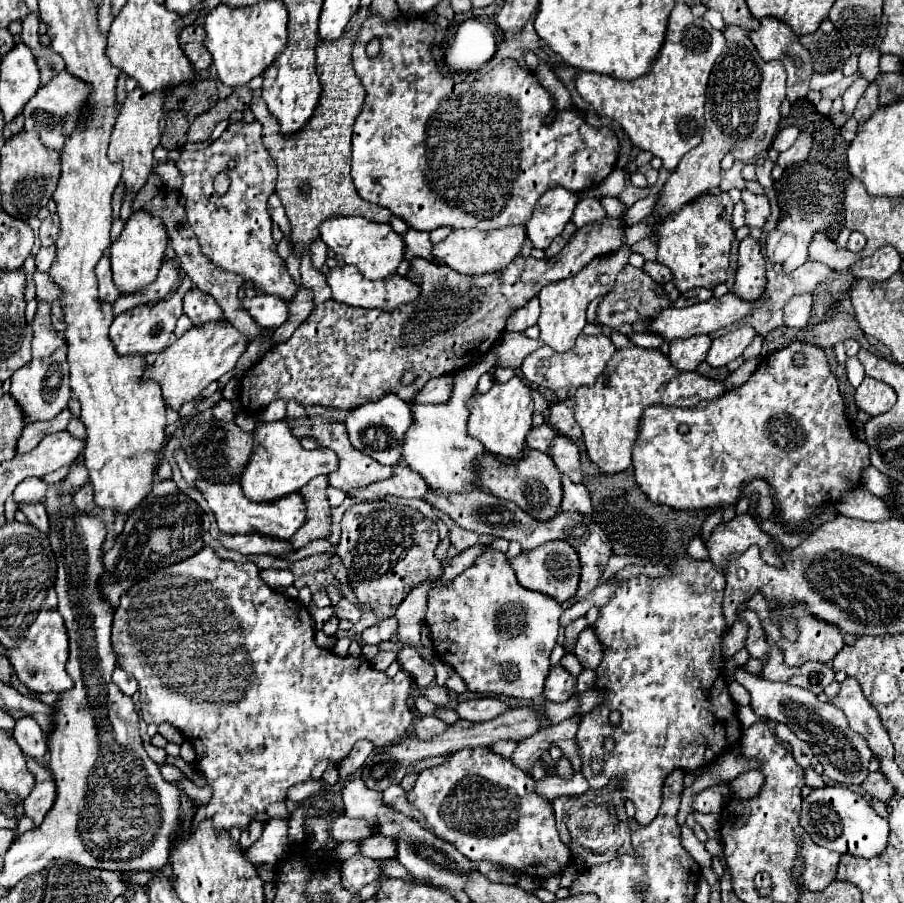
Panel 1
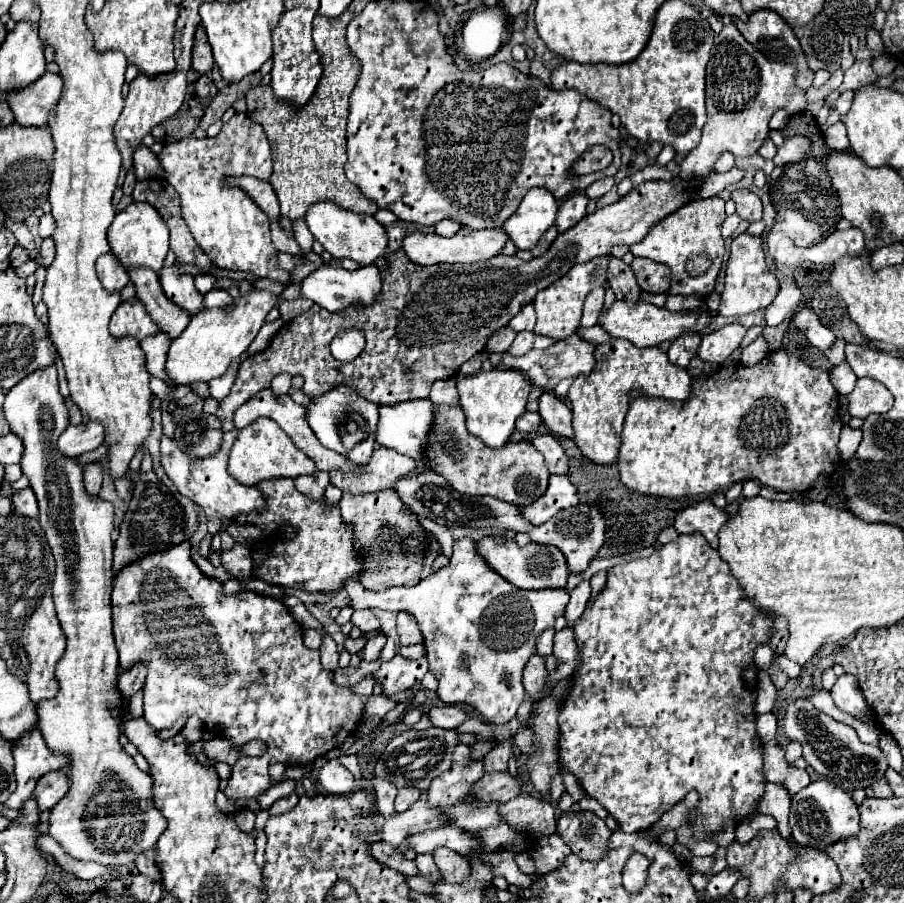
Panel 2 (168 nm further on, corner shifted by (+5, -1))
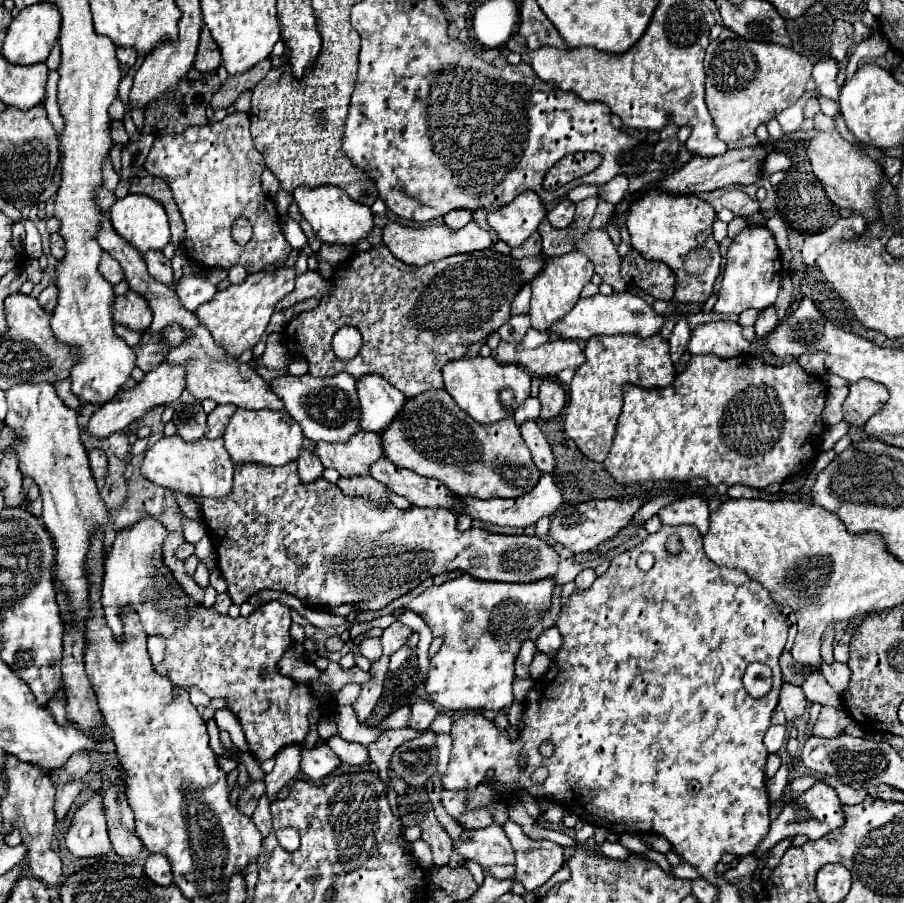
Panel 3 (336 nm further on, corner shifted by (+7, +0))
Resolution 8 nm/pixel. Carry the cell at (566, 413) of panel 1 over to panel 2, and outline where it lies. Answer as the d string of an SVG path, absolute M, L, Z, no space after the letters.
M544 392L540 396L540 416L550 432L554 432L556 436L572 438L572 412L552 392Z

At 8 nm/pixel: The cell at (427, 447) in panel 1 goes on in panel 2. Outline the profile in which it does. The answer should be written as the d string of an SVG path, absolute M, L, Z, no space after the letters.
M408 400L408 402L398 402L390 406L378 406L380 418L378 418L378 428L376 428L376 442L380 446L398 450L400 454L406 454L418 462L420 470L428 470L424 466L424 444L434 420L434 404L426 400Z

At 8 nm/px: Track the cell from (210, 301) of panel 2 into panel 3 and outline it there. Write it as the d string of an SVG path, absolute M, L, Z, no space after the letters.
M190 275L190 277L182 277L180 285L176 287L176 293L180 297L180 303L190 309L196 311L202 303L210 301L216 295L216 285L208 283L202 275Z

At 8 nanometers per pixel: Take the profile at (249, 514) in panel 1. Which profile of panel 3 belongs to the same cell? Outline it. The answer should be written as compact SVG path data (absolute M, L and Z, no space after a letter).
M178 435L162 437L154 443L152 449L146 451L142 463L142 475L156 485L162 485L170 491L180 491L186 497L228 497L232 493L232 473L234 463L230 461L222 439L200 439L194 443L182 441Z

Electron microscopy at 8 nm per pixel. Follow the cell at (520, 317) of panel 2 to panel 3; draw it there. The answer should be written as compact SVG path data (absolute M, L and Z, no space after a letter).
M530 285L522 287L512 303L512 315L528 315L530 309Z

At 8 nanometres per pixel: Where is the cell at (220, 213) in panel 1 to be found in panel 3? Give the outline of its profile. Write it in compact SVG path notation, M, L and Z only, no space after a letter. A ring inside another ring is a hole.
M240 111L226 115L220 123L188 127L180 135L156 137L144 163L144 169L154 177L162 177L174 193L186 223L184 249L188 257L208 269L242 265L248 273L280 267L292 251L282 235L274 201L260 187L264 167L264 157L250 137L248 115ZM238 217L246 217L254 229L246 245L238 245L232 239L232 225Z

